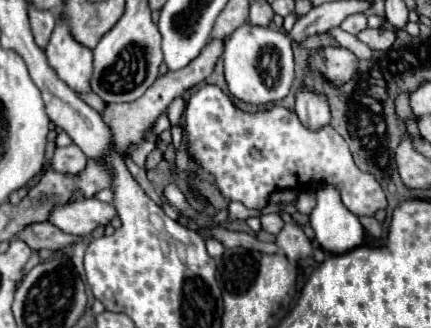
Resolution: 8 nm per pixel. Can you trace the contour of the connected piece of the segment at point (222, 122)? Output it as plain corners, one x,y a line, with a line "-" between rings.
206,84
186,104
186,130
192,156
216,176
216,188
248,208
264,208
270,192
288,190
288,180
294,190
306,188
308,182
338,186
344,206
356,216
374,216
376,210
384,210
388,204
378,180
356,168
348,144
332,126
310,132
298,124
292,110
282,106
246,114
218,86

